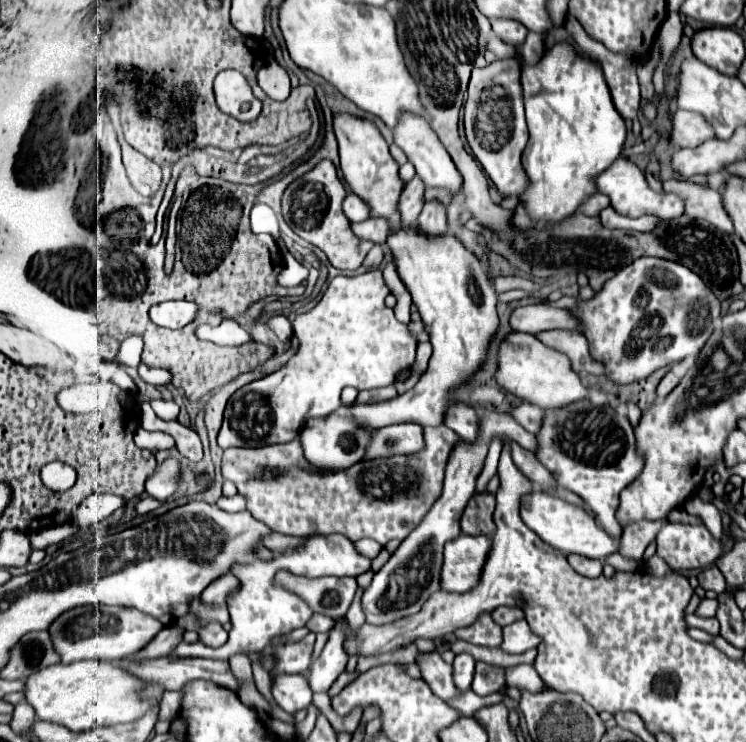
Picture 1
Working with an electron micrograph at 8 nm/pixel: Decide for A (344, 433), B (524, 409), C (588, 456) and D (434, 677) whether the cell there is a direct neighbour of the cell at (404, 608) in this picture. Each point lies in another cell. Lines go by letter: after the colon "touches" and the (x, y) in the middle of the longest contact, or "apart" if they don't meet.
A: apart
B: touches (518, 423)
C: touches (536, 444)
D: apart

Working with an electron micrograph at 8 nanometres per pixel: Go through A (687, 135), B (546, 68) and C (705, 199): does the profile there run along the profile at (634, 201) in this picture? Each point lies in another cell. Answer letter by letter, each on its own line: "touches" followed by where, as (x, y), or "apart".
A: apart
B: touches (601, 172)
C: touches (679, 198)

